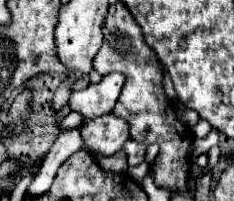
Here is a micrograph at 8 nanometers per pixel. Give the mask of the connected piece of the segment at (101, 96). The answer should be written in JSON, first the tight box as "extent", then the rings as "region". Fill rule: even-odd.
{"extent":[70,74,124,118],"region":[[[106,74],[96,86],[88,86],[80,92],[72,92],[70,96],[70,108],[78,110],[84,118],[96,118],[112,112],[120,90],[124,86],[122,74]]]}

